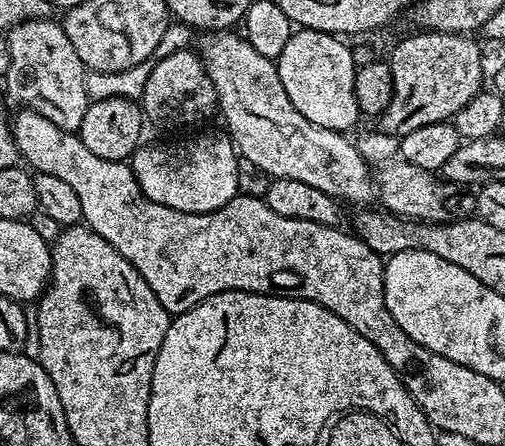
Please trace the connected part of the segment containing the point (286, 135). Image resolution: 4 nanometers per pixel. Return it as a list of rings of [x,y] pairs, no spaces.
[[[232,30],[205,31],[198,37],[196,52],[205,65],[209,79],[216,88],[219,113],[222,114],[227,126],[227,133],[237,148],[239,155],[251,160],[269,177],[288,178],[303,181],[304,184],[318,188],[325,195],[330,195],[338,202],[352,202],[355,206],[371,205],[376,198],[376,186],[373,179],[368,179],[369,165],[358,152],[355,141],[345,133],[328,128],[320,128],[305,119],[292,100],[288,92],[284,91],[284,84],[280,81],[277,63],[252,48],[243,35],[234,34]]]

